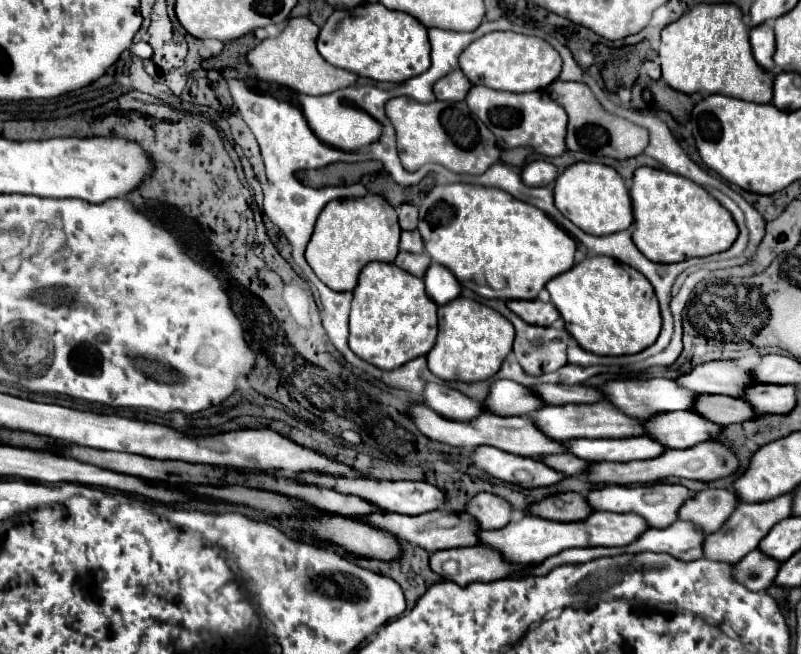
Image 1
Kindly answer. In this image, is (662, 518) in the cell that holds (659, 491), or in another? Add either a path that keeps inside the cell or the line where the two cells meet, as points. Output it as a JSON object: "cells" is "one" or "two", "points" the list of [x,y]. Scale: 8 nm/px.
{"cells":"one","points":[[674,494]]}

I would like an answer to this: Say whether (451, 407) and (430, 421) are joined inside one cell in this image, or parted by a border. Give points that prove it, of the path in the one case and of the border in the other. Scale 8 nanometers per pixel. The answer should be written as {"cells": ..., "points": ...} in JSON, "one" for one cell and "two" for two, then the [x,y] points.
{"cells":"two","points":[[425,404],[433,408],[440,416],[445,416],[448,420],[457,420],[461,423],[471,422],[487,411]]}

